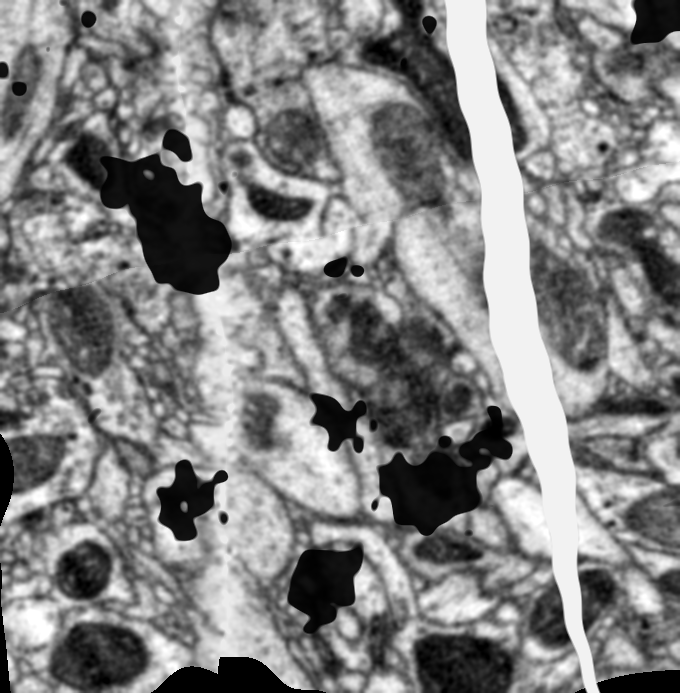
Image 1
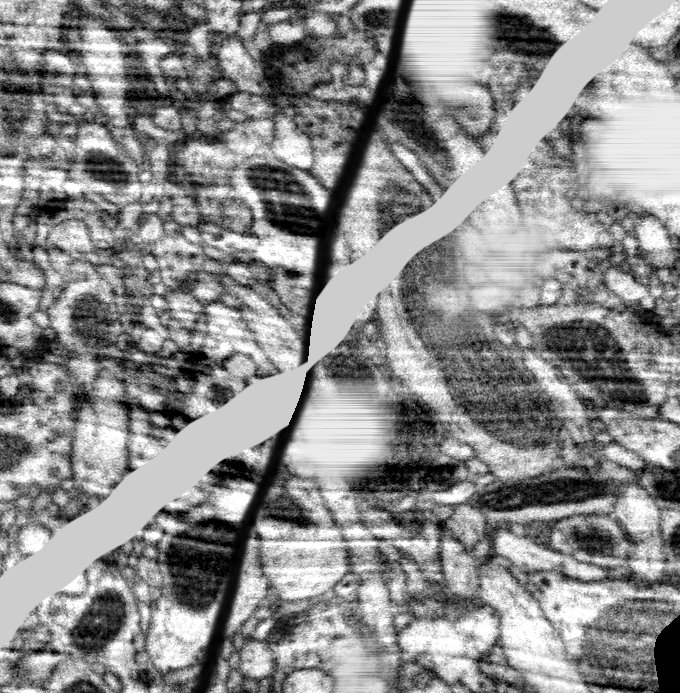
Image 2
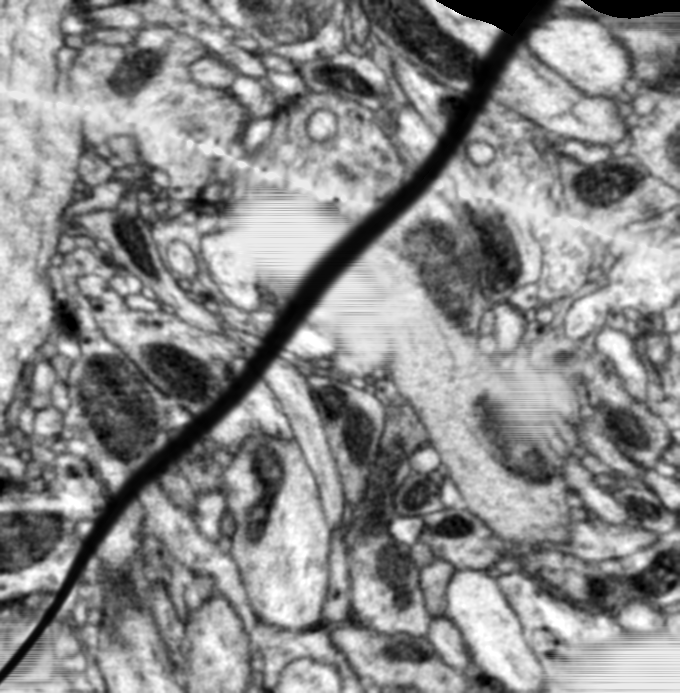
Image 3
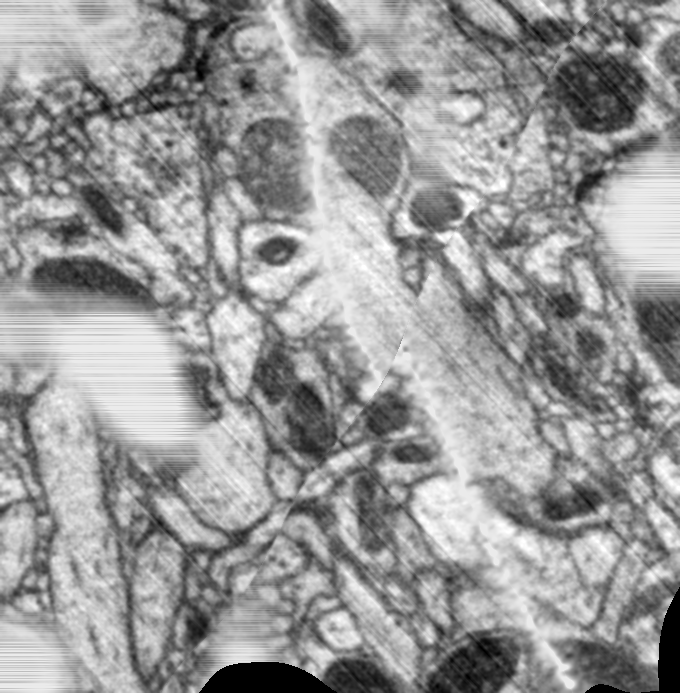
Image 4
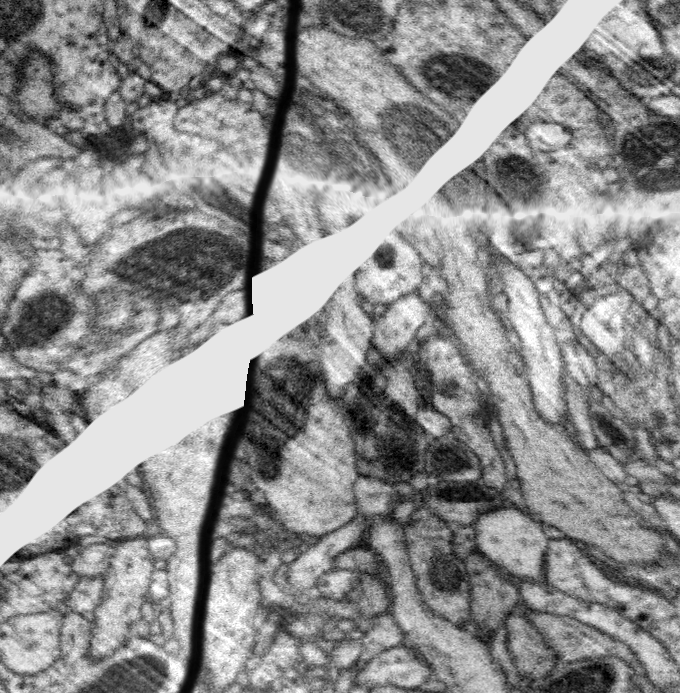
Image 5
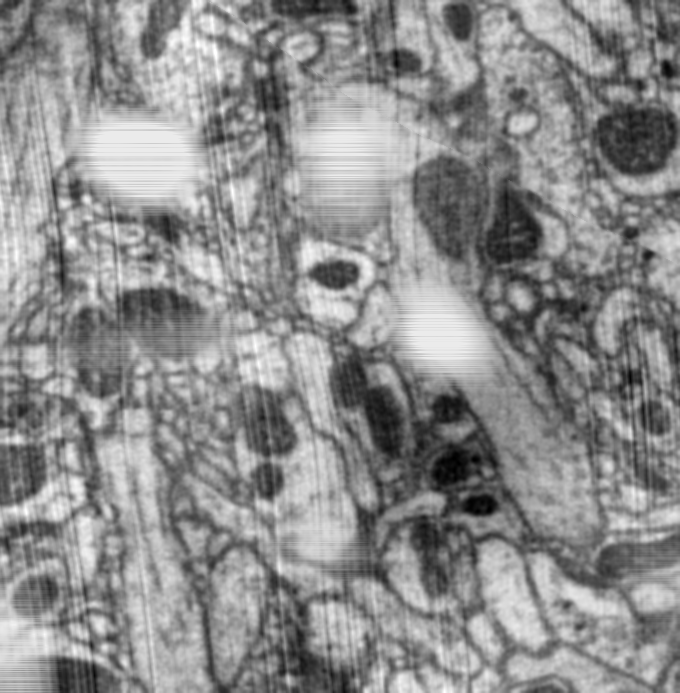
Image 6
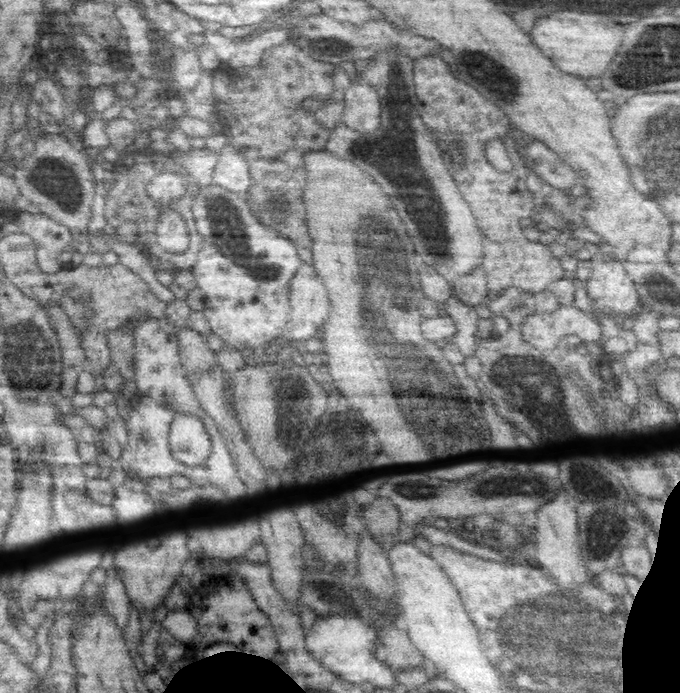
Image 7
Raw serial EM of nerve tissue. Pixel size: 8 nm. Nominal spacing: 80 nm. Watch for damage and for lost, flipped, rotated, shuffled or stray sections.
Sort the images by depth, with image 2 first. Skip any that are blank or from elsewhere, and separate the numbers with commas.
2, 7, 1, 3, 6, 4, 5

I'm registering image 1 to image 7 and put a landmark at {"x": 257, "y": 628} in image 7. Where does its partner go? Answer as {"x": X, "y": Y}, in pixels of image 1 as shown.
{"x": 371, "y": 590}

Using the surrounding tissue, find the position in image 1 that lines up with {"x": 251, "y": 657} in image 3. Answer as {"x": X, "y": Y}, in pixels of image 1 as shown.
{"x": 292, "y": 526}

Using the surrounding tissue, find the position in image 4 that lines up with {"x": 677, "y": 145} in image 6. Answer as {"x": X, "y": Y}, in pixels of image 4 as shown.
{"x": 639, "y": 102}

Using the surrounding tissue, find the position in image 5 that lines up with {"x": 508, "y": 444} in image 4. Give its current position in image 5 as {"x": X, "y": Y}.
{"x": 589, "y": 508}

